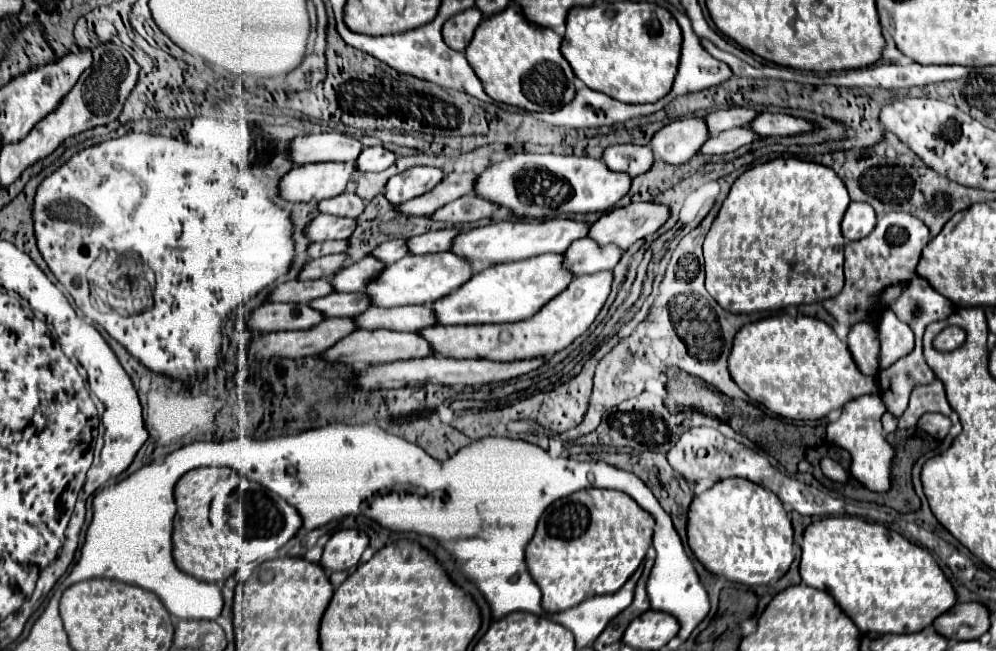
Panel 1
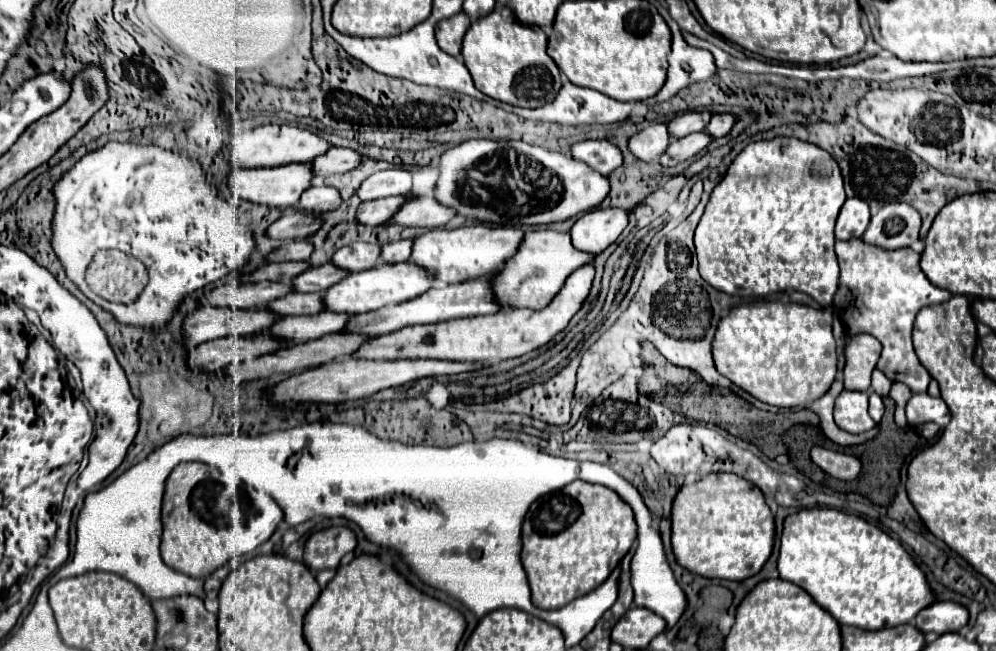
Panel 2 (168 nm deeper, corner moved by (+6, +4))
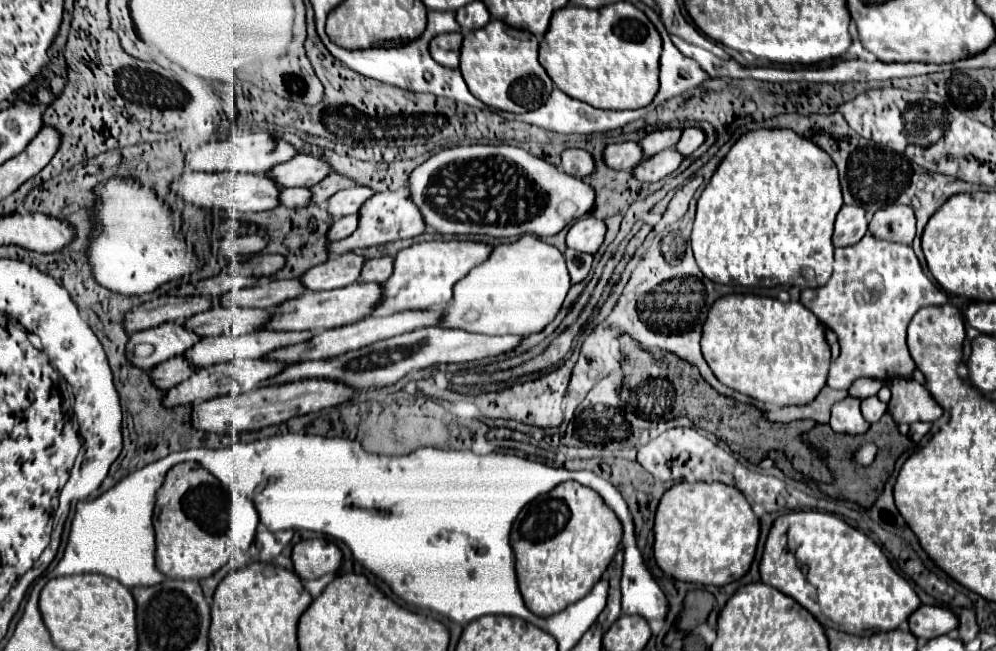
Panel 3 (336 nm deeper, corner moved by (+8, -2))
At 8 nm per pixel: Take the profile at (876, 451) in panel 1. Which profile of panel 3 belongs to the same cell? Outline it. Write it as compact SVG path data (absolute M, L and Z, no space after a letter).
M845 397L833 405L829 425L835 433L849 435L859 435L869 429L869 423L861 415L861 401L855 397Z

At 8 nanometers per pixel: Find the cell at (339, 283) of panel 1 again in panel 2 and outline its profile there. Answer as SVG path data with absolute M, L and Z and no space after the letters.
M321 265L321 267L311 267L303 271L301 275L293 277L291 281L291 291L295 293L325 293L331 285L341 281L347 273L343 269L335 269L335 265Z

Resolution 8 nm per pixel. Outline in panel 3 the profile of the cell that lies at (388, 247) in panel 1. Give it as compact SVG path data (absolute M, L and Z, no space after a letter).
M351 251L345 255L335 255L335 257L329 257L325 263L311 267L301 277L301 283L309 291L347 287L359 279L363 263L365 263L365 257Z

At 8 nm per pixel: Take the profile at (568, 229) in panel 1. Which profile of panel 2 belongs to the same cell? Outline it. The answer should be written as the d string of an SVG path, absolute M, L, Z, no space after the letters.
M471 225L459 229L431 229L413 241L411 261L431 273L435 287L445 287L495 273L499 265L503 265L503 261L515 253L515 247L519 247L521 239L523 231L513 227L495 229L485 225Z

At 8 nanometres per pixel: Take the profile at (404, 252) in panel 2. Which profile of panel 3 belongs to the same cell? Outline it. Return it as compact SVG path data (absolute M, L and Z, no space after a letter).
M383 255L383 257L377 257L377 259L367 259L365 261L359 281L385 283L385 279L389 279L391 273L393 273L393 257Z

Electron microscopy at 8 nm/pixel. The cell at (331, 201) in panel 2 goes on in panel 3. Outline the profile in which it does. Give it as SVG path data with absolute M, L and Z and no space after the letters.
M299 187L299 189L285 189L285 193L281 193L281 201L285 201L285 207L307 207L311 203L313 195L309 189Z

